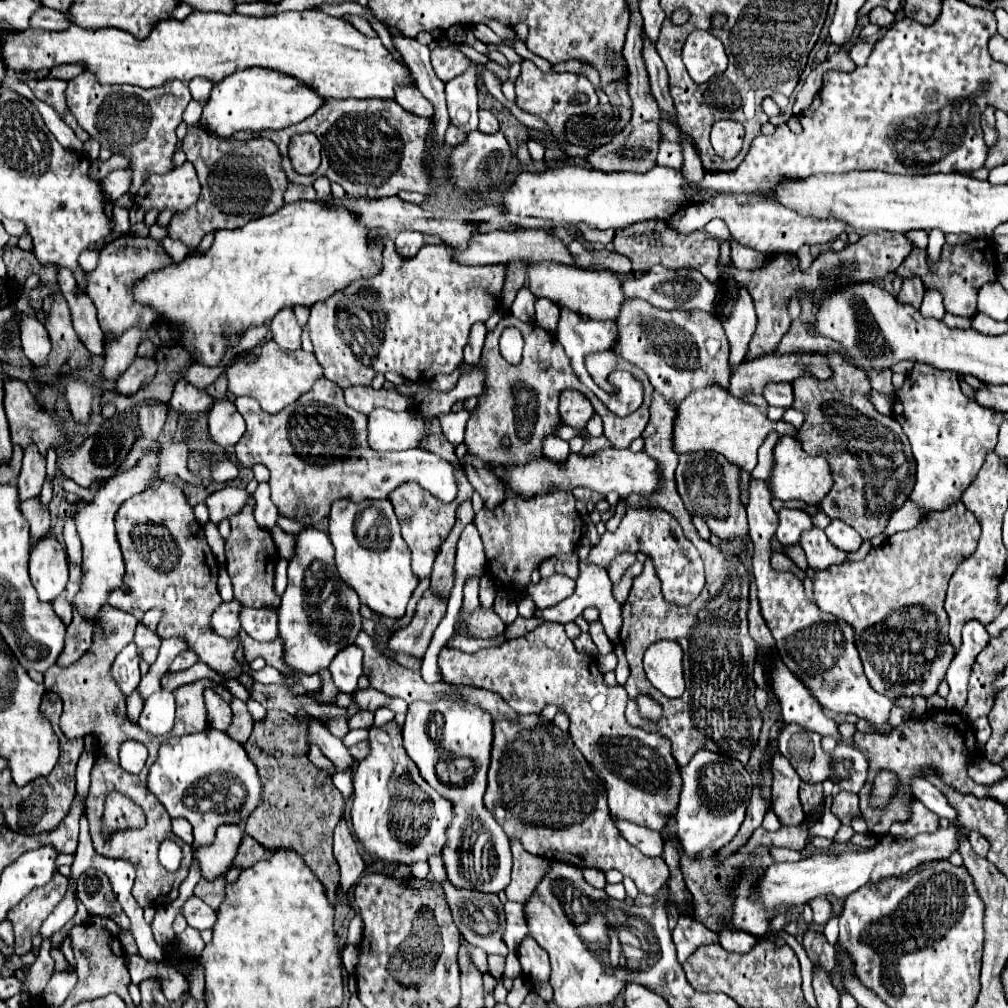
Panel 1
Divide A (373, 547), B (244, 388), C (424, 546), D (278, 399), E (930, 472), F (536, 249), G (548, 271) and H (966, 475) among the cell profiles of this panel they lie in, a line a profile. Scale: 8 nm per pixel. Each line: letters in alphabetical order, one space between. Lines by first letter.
A
B D
C
E H
F
G

